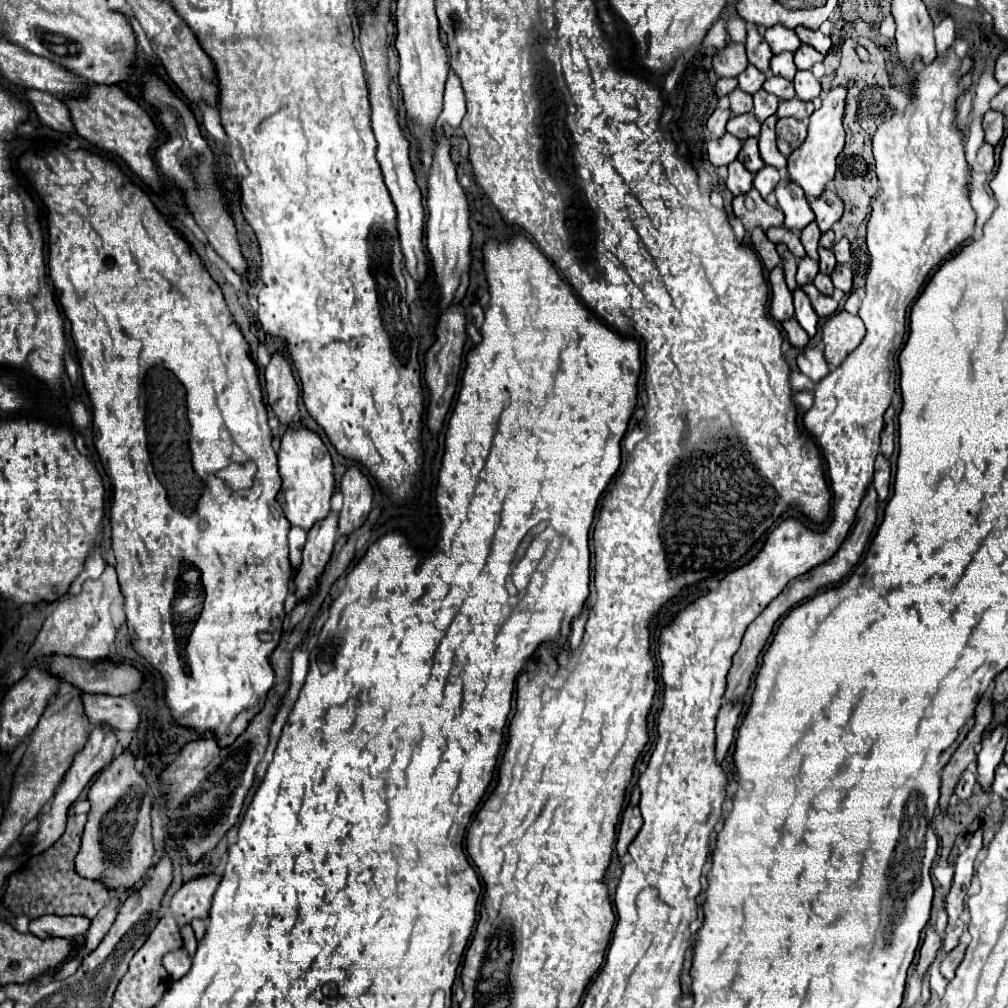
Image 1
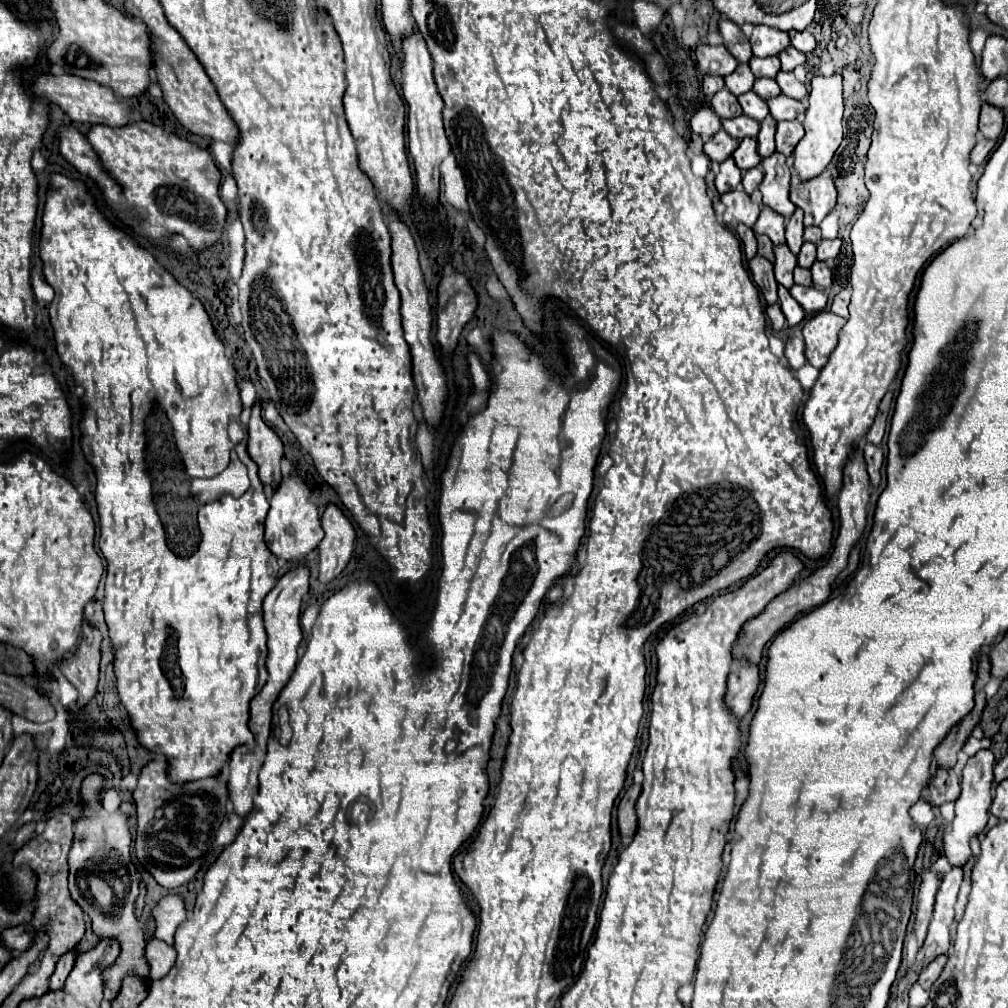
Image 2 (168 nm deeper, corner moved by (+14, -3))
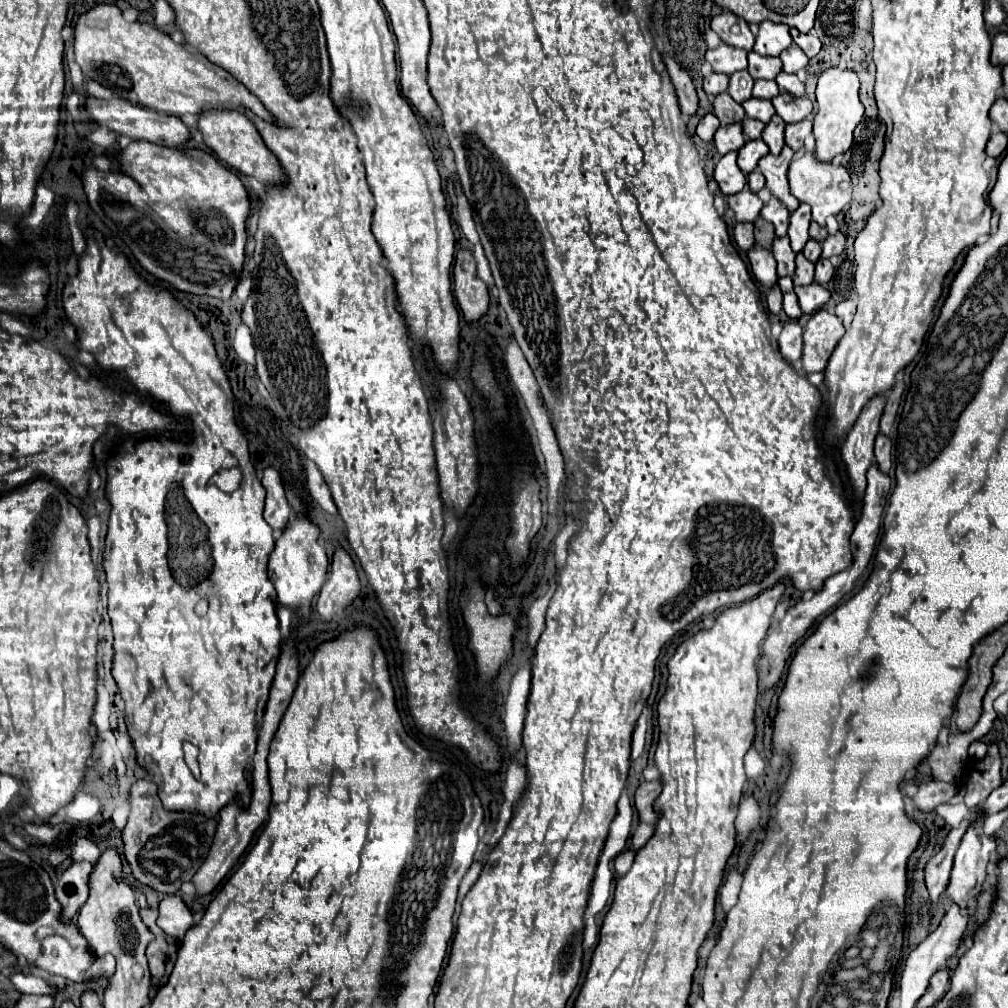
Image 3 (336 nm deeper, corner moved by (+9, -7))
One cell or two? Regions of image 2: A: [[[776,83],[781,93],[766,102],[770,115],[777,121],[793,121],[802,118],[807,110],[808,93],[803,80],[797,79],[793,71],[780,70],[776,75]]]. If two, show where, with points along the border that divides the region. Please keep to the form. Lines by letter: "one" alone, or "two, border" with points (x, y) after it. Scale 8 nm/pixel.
A: two, border (780, 93), (793, 97), (805, 100)

